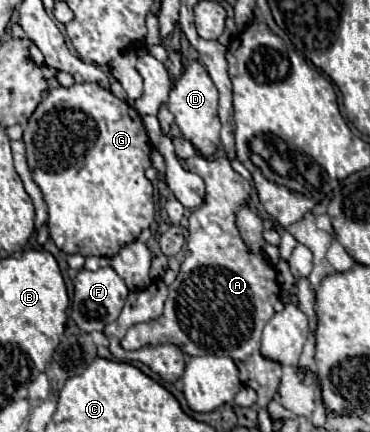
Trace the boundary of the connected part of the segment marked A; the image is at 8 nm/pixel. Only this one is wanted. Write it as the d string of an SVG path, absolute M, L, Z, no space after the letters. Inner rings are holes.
M193 156L187 160L191 172L199 174L207 186L205 202L189 216L187 254L177 280L169 286L165 312L159 320L135 324L123 338L125 350L145 344L173 340L189 356L229 356L235 360L241 382L257 392L257 406L265 408L275 398L283 366L261 354L261 330L273 318L273 302L279 300L275 268L265 260L265 250L251 250L235 226L235 212L249 200L251 184L233 170L227 158L207 160Z

